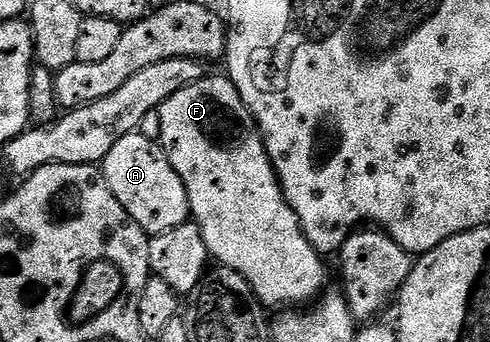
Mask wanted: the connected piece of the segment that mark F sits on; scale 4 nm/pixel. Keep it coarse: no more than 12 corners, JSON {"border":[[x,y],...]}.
{"border":[[231,78],[161,104],[158,141],[209,255],[265,307],[325,259]]}

